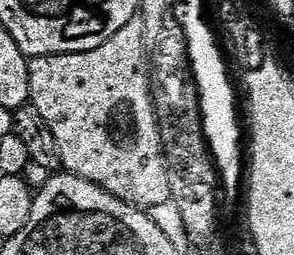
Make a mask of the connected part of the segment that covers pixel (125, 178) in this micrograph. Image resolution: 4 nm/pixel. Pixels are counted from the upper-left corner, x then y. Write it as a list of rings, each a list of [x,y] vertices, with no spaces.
[[[135,16],[127,27],[115,31],[107,43],[95,51],[64,53],[50,57],[34,57],[29,62],[31,79],[30,102],[47,119],[55,143],[59,143],[61,169],[95,183],[115,199],[135,205],[142,211],[159,207],[171,199],[169,169],[165,166],[165,152],[161,149],[161,136],[157,126],[157,112],[153,110],[151,69],[147,64],[145,21]]]

